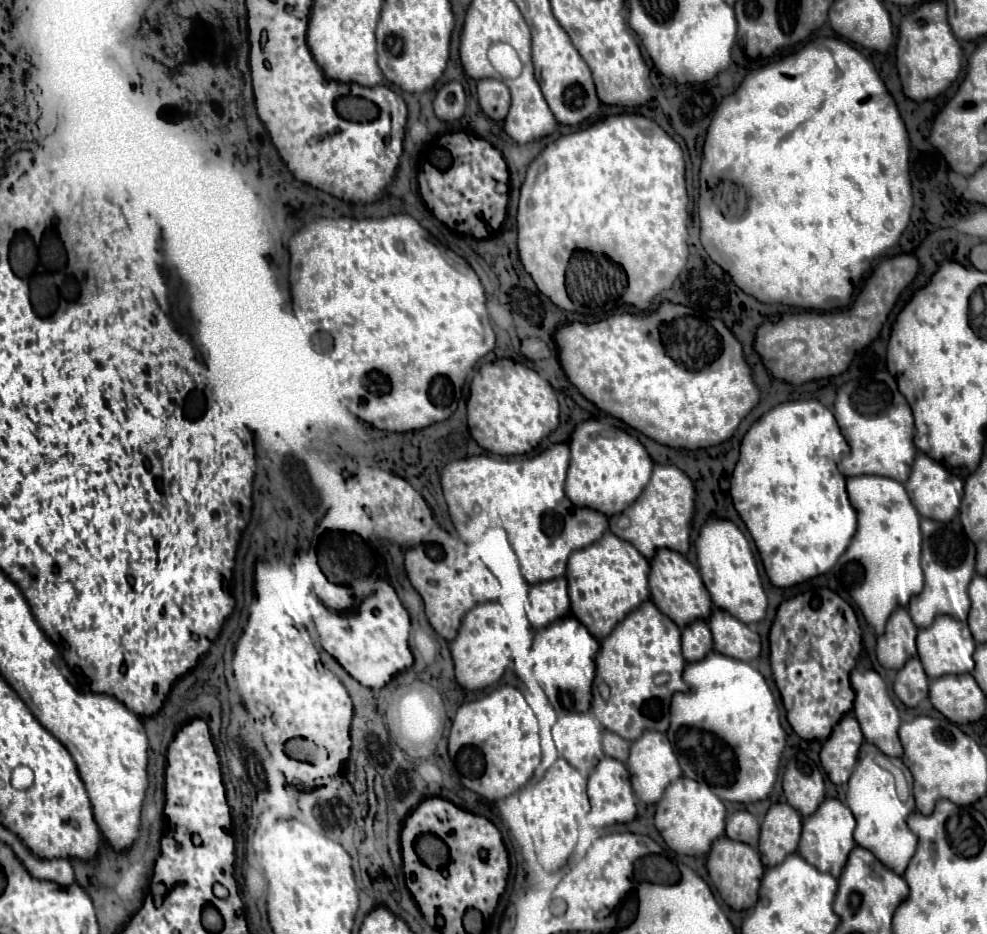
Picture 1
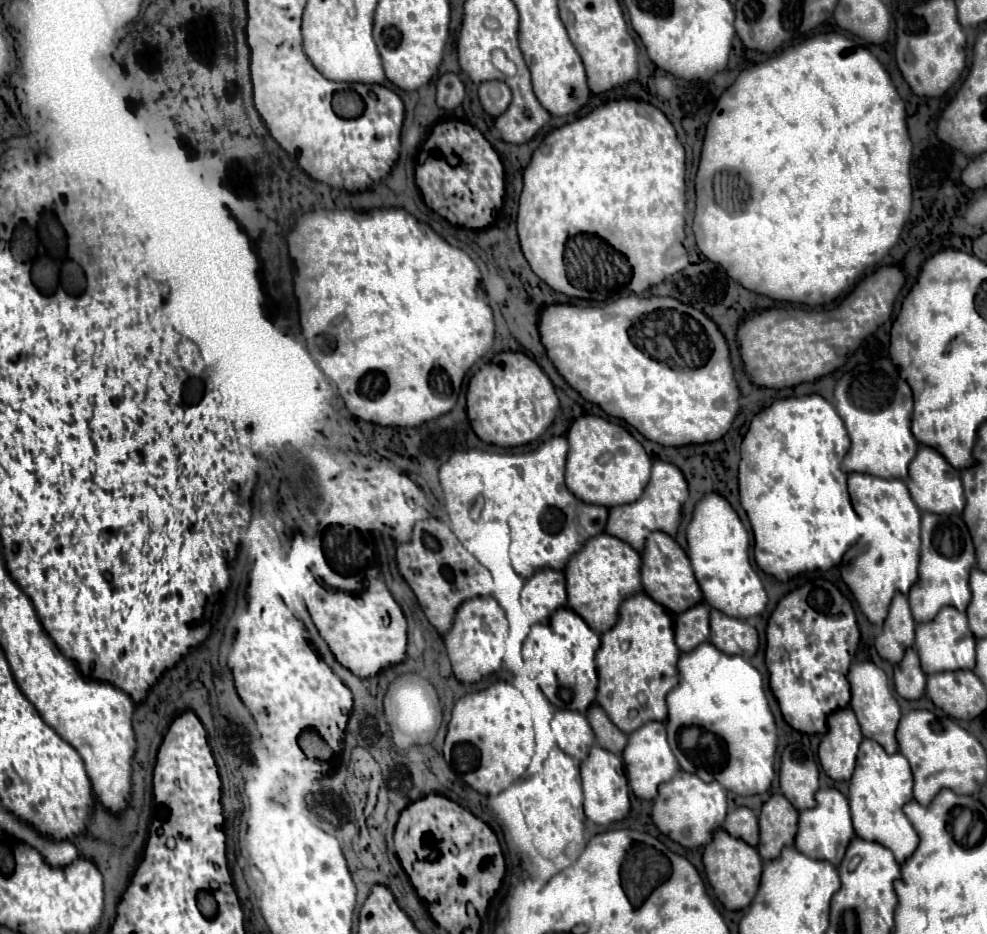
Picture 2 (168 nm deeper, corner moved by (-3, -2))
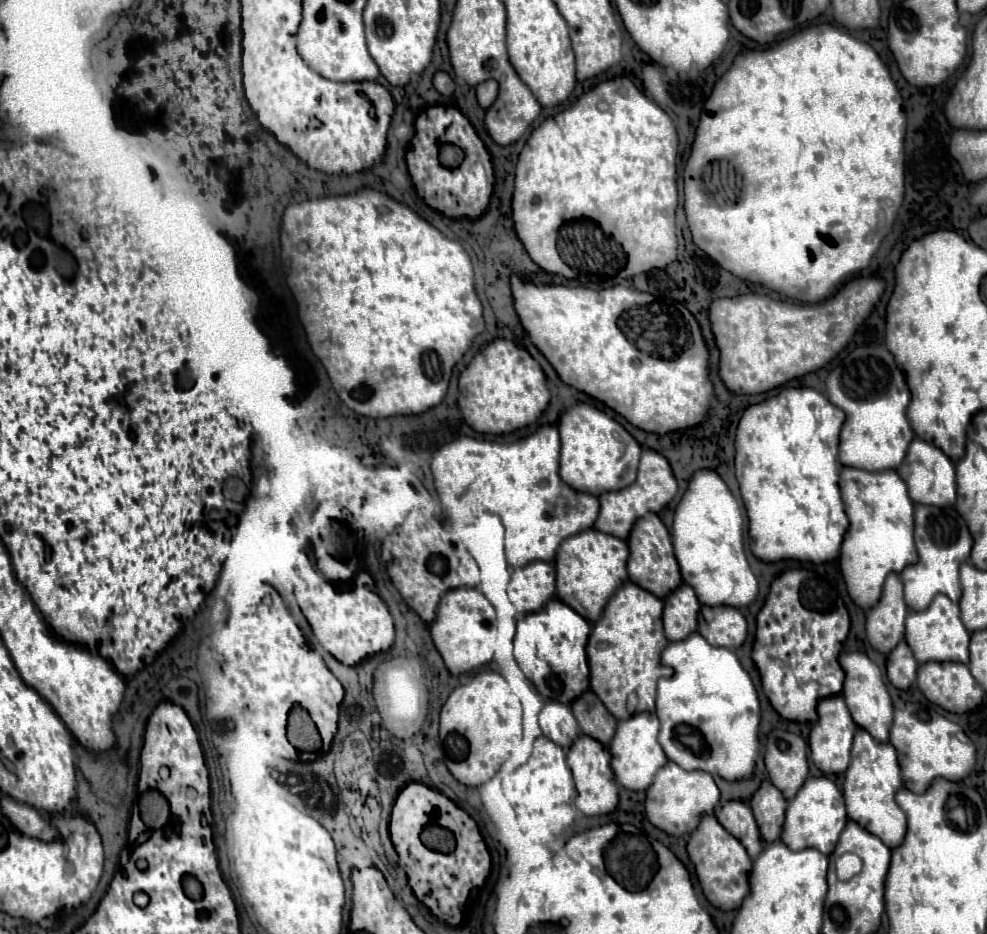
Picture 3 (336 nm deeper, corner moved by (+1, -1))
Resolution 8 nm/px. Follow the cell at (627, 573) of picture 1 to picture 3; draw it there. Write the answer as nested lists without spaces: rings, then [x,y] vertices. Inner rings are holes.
[[[596,529],[582,531],[574,537],[568,537],[556,555],[556,595],[560,601],[564,601],[568,607],[576,609],[586,621],[596,623],[600,619],[600,613],[604,611],[604,605],[608,603],[608,597],[624,583],[626,579],[626,561],[628,561],[630,549],[628,543],[600,533]]]

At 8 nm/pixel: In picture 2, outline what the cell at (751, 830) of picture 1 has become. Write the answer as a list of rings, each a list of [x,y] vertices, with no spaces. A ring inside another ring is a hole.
[[[736,808],[728,814],[722,828],[728,830],[734,838],[748,842],[752,848],[758,846],[758,820],[750,808]]]

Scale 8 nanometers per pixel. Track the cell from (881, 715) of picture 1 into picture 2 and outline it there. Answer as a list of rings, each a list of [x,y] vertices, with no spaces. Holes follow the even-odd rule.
[[[856,662],[850,666],[848,682],[850,682],[850,692],[852,692],[850,708],[854,710],[854,714],[860,722],[862,734],[866,738],[876,740],[888,754],[894,754],[898,750],[894,734],[896,734],[898,720],[900,720],[900,706],[890,692],[888,678],[886,678],[884,670],[880,670],[874,662]]]

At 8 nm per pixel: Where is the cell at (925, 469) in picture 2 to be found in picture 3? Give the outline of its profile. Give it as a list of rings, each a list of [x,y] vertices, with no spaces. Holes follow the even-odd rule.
[[[914,439],[906,459],[902,461],[902,465],[898,467],[900,477],[904,479],[904,483],[908,485],[908,495],[912,497],[914,503],[922,503],[922,505],[940,505],[940,507],[950,507],[956,501],[956,477],[954,477],[954,463],[942,453],[942,449],[938,449],[936,445],[922,441],[922,439]]]

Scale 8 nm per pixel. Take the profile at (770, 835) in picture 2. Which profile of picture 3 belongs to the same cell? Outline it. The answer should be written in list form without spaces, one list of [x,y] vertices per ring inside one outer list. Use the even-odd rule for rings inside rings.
[[[764,781],[760,789],[754,793],[750,807],[756,817],[762,841],[764,843],[778,841],[782,835],[784,813],[788,807],[788,801],[784,799],[784,795],[770,781]]]

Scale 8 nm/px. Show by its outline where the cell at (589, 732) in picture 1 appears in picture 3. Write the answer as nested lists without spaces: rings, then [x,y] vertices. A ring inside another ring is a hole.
[[[546,703],[540,711],[540,729],[562,749],[570,749],[578,737],[578,725],[572,709],[564,703]]]

